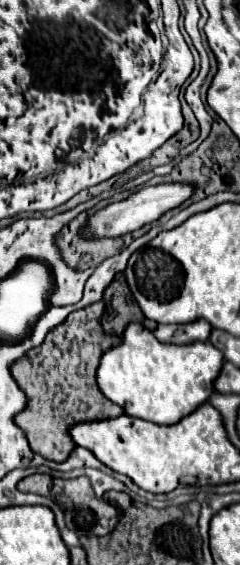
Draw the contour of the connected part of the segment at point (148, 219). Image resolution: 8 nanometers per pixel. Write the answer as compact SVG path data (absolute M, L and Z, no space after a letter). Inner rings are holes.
M165 182L165 184L157 184L157 186L145 186L137 192L133 192L129 198L121 200L121 202L113 202L107 204L105 208L97 210L95 214L89 216L89 220L85 222L85 230L83 230L83 238L117 238L117 236L125 236L129 232L135 232L139 228L143 228L145 224L151 224L155 220L159 220L165 212L179 208L187 198L191 198L195 192L193 184L179 184L179 182Z

